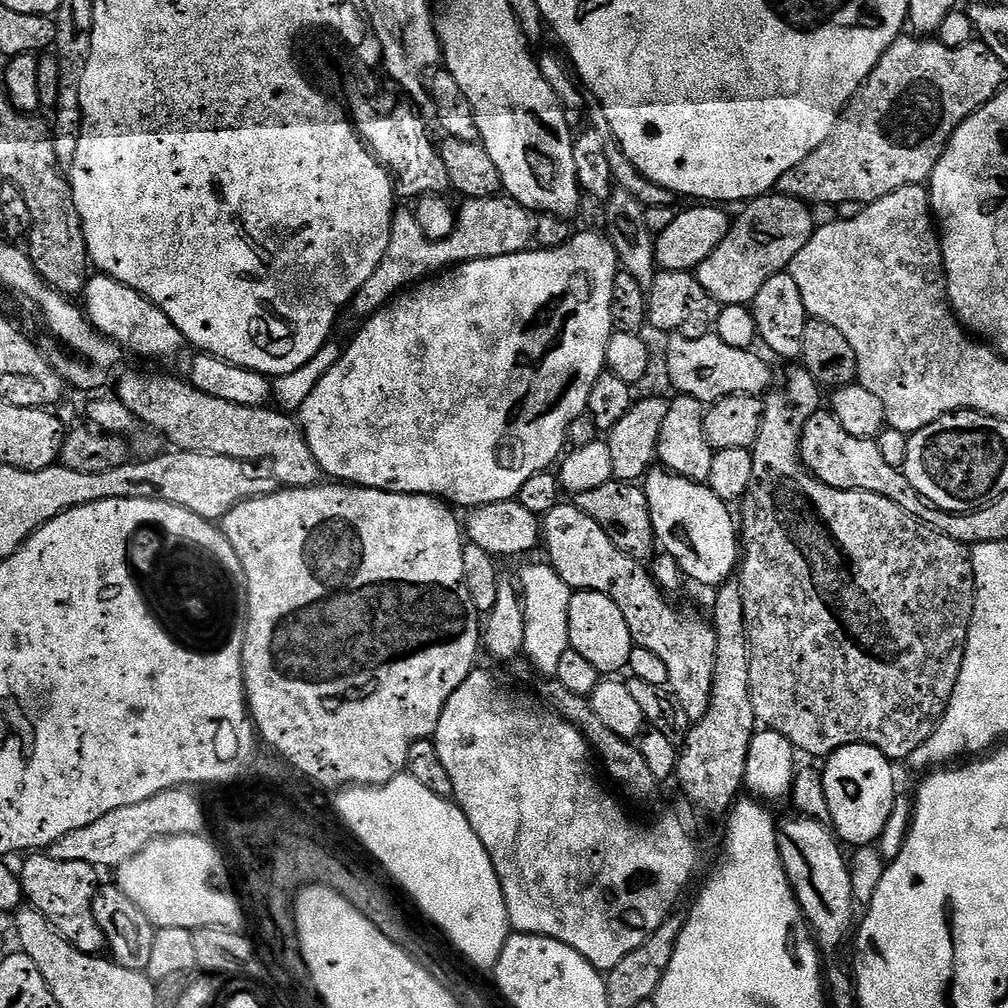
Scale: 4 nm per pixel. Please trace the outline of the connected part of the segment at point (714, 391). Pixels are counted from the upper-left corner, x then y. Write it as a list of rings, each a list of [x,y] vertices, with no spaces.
[[[672,334],[668,340],[668,380],[677,389],[679,395],[689,396],[699,400],[705,406],[711,406],[717,400],[727,396],[746,394],[747,396],[760,396],[767,393],[773,387],[772,368],[759,356],[755,350],[747,348],[735,348],[728,346],[717,334],[710,336],[680,336],[684,334]]]

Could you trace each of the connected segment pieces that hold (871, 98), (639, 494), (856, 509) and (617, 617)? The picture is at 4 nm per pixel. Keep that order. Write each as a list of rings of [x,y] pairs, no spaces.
[[[912,34],[901,35],[884,51],[884,57],[876,63],[876,69],[860,85],[852,99],[844,105],[844,111],[836,117],[836,125],[834,130],[830,130],[826,142],[822,142],[822,146],[818,146],[818,150],[811,152],[802,162],[798,162],[798,166],[794,166],[794,170],[782,174],[778,185],[779,195],[795,196],[796,199],[805,202],[817,200],[818,203],[829,204],[829,206],[835,206],[842,202],[858,202],[862,206],[867,206],[873,200],[882,198],[902,186],[924,184],[931,177],[934,166],[939,162],[940,156],[944,152],[944,147],[947,146],[949,138],[955,134],[958,125],[966,117],[977,112],[987,100],[992,99],[1001,88],[1005,87],[1004,72],[1006,72],[1005,64],[983,42],[963,44],[960,48],[947,48],[946,45],[940,43],[939,39],[936,38],[917,38]]]
[[[613,478],[606,482],[606,486],[598,486],[598,490],[575,493],[574,503],[582,514],[590,514],[590,518],[594,518],[594,522],[598,522],[598,526],[610,534],[610,542],[614,542],[622,554],[644,562],[648,555],[651,557],[657,551],[658,541],[650,518],[648,499],[639,483]]]
[[[788,366],[785,368],[788,369],[784,372],[784,381],[781,382],[780,388],[779,384],[773,387],[762,400],[764,406],[762,410],[762,422],[758,426],[758,438],[753,442],[750,449],[752,461],[754,462],[754,474],[750,478],[748,492],[739,505],[739,508],[741,507],[740,516],[738,512],[738,528],[742,533],[742,555],[738,560],[738,583],[742,590],[742,610],[746,618],[748,645],[750,646],[750,698],[754,702],[754,714],[757,721],[765,729],[782,734],[789,740],[797,753],[803,755],[805,752],[808,756],[827,758],[833,752],[837,752],[839,748],[845,748],[851,744],[865,744],[866,746],[874,746],[888,760],[893,762],[899,762],[900,760],[900,762],[904,762],[907,761],[908,756],[913,754],[914,750],[918,750],[918,746],[922,746],[922,742],[926,742],[926,738],[930,738],[930,734],[936,732],[936,725],[939,724],[940,719],[946,714],[946,706],[954,694],[954,686],[958,682],[958,674],[962,670],[962,662],[966,654],[968,631],[970,630],[970,622],[974,614],[974,602],[976,601],[976,579],[974,578],[972,554],[969,545],[962,542],[954,542],[954,538],[946,538],[946,534],[938,534],[938,530],[934,530],[930,526],[918,522],[918,518],[914,518],[914,514],[906,514],[906,510],[902,510],[902,506],[894,506],[894,502],[890,502],[890,498],[882,498],[878,494],[870,494],[869,492],[838,490],[837,488],[826,486],[821,480],[817,480],[804,467],[803,462],[800,460],[800,439],[802,438],[802,430],[806,430],[806,422],[810,422],[810,418],[815,412],[821,411],[820,393],[822,393],[822,387],[803,366]]]
[[[573,591],[570,598],[570,648],[582,654],[594,665],[594,670],[602,674],[620,674],[628,667],[630,654],[634,647],[630,626],[626,626],[626,618],[622,618],[622,610],[606,598],[606,594],[597,592]]]

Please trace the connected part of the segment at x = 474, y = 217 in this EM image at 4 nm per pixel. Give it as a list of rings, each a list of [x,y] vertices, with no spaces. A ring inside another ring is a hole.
[[[501,194],[478,200],[468,198],[463,203],[456,212],[456,225],[452,233],[444,240],[426,238],[426,234],[422,234],[422,226],[418,226],[415,211],[393,211],[386,252],[382,254],[382,260],[378,262],[374,274],[366,278],[364,285],[350,300],[350,308],[352,304],[360,318],[373,315],[377,308],[384,307],[397,294],[457,264],[529,251],[533,243],[532,216],[529,209],[523,208],[517,200]]]

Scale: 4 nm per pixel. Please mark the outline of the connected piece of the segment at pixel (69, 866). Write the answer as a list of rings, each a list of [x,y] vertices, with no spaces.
[[[32,854],[25,860],[28,861],[24,865],[19,865],[18,875],[27,903],[39,910],[51,922],[57,934],[79,952],[91,956],[103,953],[106,948],[104,935],[98,922],[94,922],[97,869],[86,862],[58,862],[47,854]]]

